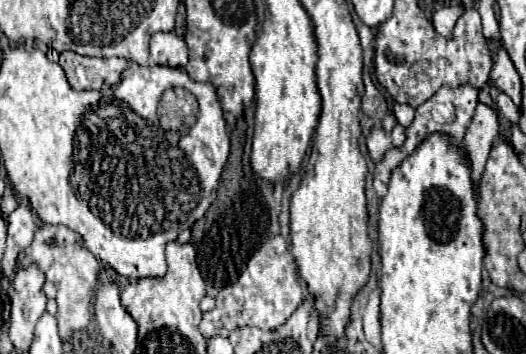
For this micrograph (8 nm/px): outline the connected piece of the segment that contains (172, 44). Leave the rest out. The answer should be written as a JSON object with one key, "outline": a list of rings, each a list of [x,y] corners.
{"outline":[[[160,32],[152,36],[150,60],[158,66],[184,68],[188,64],[188,46],[174,32]]]}

